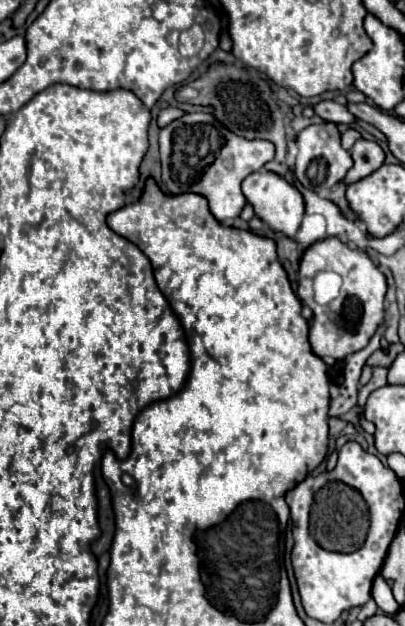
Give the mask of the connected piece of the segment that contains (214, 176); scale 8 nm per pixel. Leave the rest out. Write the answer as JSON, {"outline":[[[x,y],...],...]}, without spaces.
{"outline":[[[185,113],[181,119],[173,121],[159,133],[159,147],[161,147],[161,165],[163,165],[163,183],[169,189],[169,193],[187,193],[195,191],[209,199],[209,209],[215,215],[217,221],[235,219],[243,205],[245,197],[241,193],[241,181],[253,173],[259,171],[267,161],[275,157],[275,147],[269,141],[249,141],[243,137],[235,137],[231,131],[223,129],[223,133],[215,133],[213,129],[215,119],[209,113]]]}

